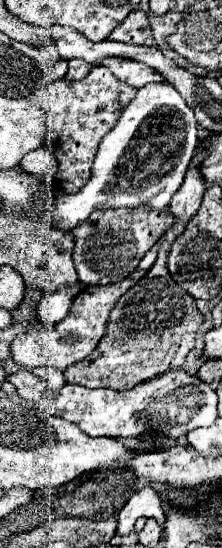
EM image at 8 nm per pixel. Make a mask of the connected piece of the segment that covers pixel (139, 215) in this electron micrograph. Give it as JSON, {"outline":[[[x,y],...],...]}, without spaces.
{"outline":[[[148,207],[140,209],[106,209],[96,211],[80,227],[72,231],[74,235],[74,265],[80,283],[86,285],[114,285],[128,277],[144,257],[144,253],[160,239],[160,235],[172,223],[170,211],[156,213]]]}

